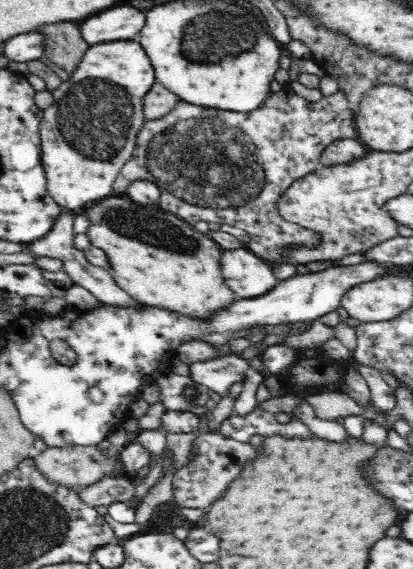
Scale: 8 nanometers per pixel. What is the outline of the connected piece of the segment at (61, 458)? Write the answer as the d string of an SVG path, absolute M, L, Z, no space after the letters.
M103 439L97 444L87 446L48 446L46 450L34 453L33 456L37 469L41 470L45 477L49 477L55 483L80 489L101 480L109 472L115 470L115 466L120 461L120 447L113 445L108 439Z

